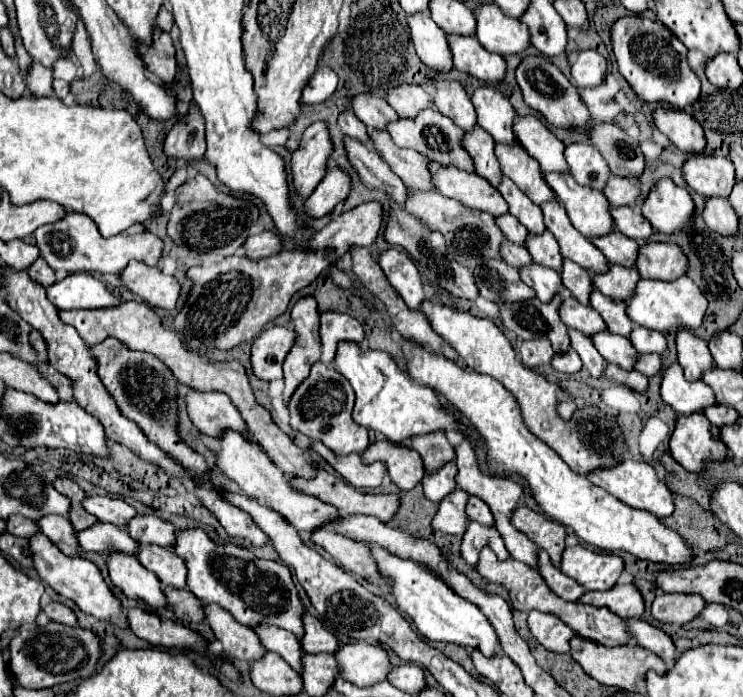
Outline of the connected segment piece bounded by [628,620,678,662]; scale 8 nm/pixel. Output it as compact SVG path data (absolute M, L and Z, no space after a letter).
M628 620L628 630L630 630L632 640L636 644L652 650L662 660L676 662L676 658L678 658L676 656L676 646L674 646L672 638L664 630L652 626L652 624L644 622L644 620Z

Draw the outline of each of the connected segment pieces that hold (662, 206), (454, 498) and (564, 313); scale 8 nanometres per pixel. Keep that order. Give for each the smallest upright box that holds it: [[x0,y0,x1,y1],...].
[[642,178,694,234],[432,490,468,536],[558,296,606,336]]

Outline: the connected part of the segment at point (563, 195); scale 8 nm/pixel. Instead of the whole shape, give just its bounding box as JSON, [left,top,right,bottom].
[544,172,614,238]

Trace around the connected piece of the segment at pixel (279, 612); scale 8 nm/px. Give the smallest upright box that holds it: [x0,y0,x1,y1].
[174,528,304,638]

